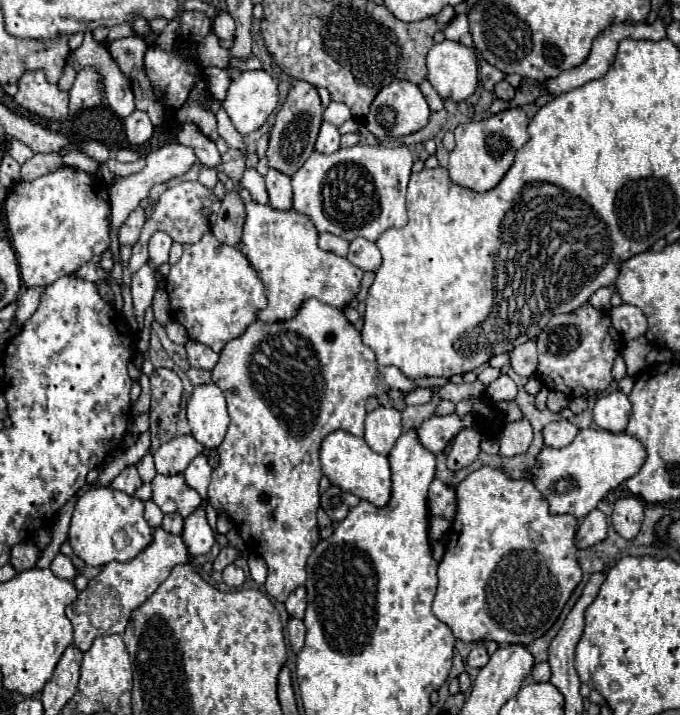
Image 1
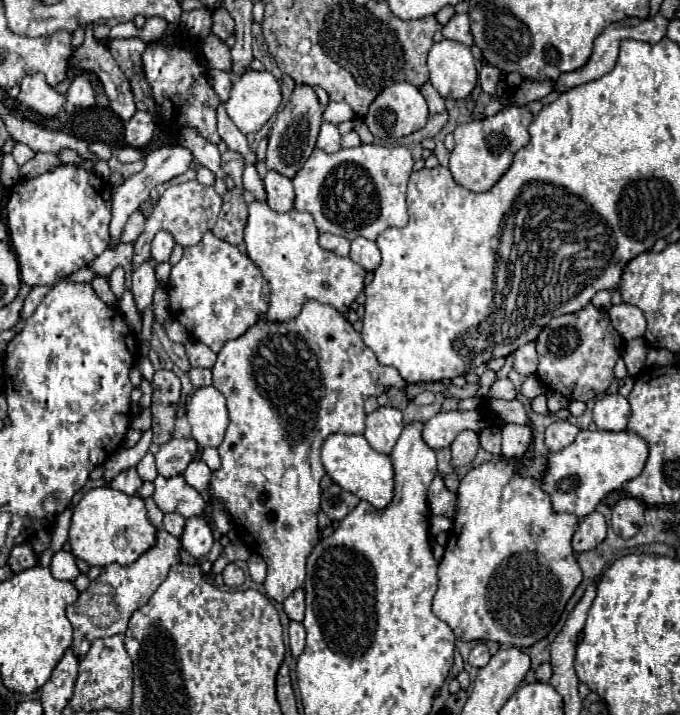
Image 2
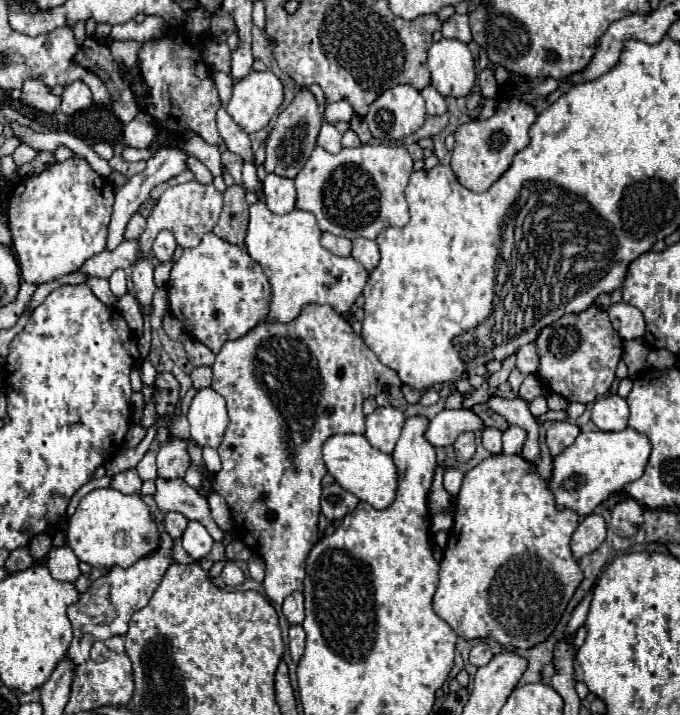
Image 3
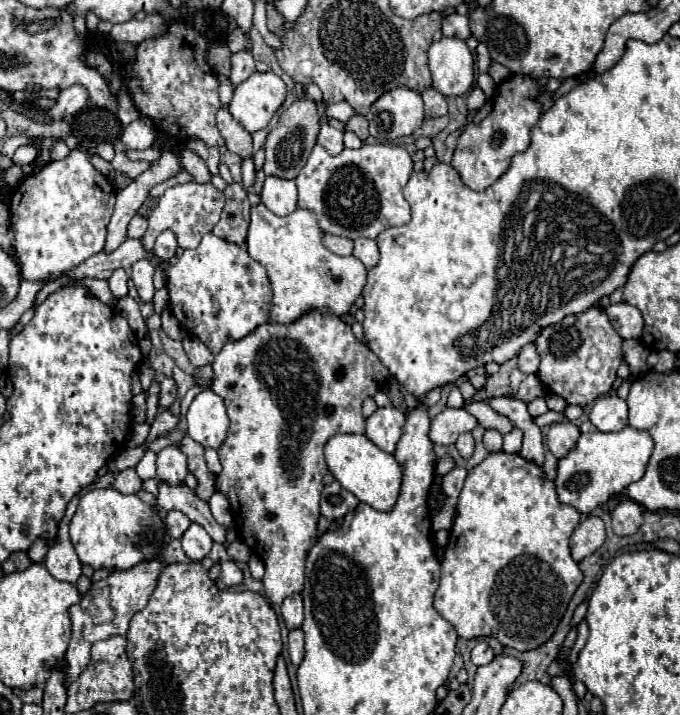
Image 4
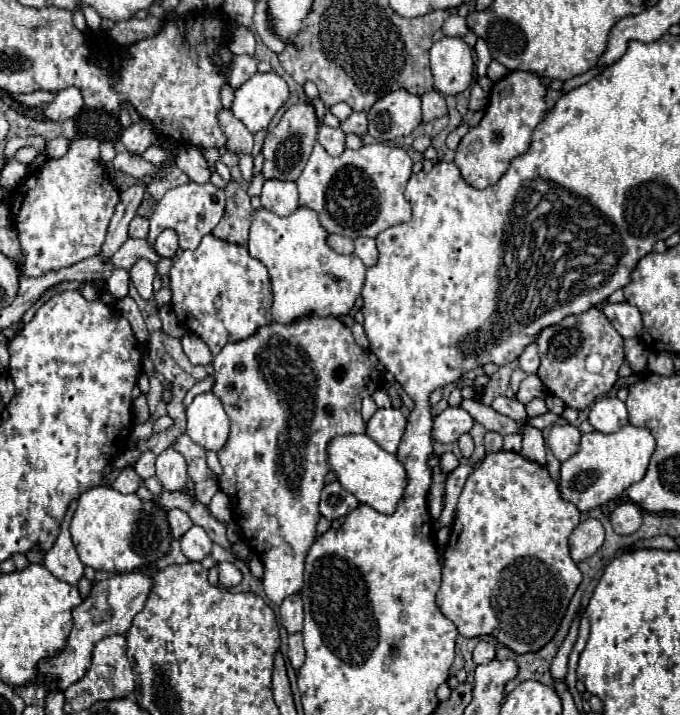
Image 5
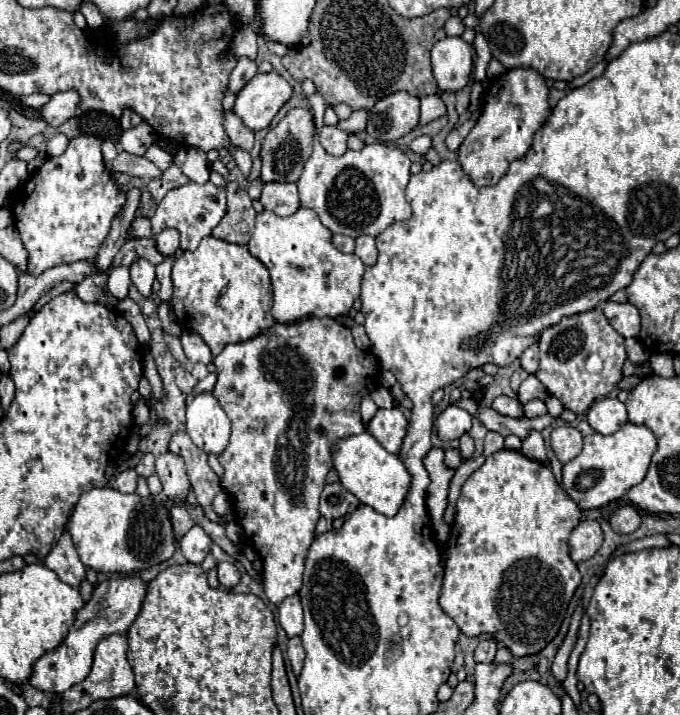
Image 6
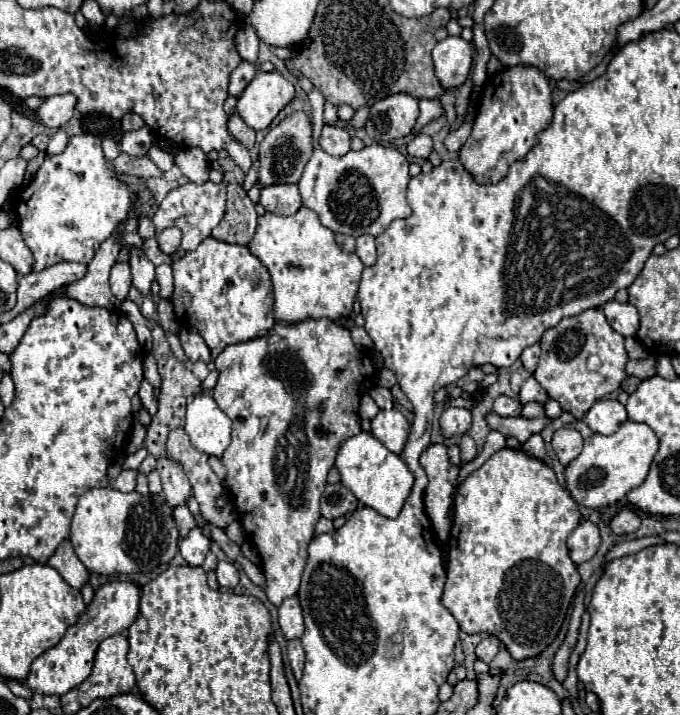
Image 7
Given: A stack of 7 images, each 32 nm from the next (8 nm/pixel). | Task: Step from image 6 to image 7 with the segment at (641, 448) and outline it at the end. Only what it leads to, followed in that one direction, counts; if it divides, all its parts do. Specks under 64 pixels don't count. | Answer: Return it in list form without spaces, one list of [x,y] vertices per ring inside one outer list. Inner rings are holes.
[[[626,420],[618,432],[612,436],[592,434],[584,440],[584,450],[576,460],[566,466],[566,486],[572,498],[588,508],[600,508],[622,500],[632,488],[638,488],[646,476],[648,468],[660,448],[660,440],[648,424]]]

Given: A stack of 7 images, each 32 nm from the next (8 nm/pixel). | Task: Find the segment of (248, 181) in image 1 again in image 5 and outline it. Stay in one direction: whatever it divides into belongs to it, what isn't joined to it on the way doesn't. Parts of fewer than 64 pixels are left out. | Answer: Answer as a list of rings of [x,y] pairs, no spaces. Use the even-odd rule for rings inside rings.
[[[236,152],[236,156],[238,156],[238,164],[240,164],[244,180],[250,182],[252,180],[252,156],[250,154],[242,154],[242,152]]]

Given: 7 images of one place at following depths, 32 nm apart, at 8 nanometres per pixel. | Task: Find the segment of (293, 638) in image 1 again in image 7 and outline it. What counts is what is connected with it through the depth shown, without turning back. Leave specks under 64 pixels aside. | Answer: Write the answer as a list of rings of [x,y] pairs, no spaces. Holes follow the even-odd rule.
[[[300,640],[288,642],[288,660],[290,660],[290,666],[292,666],[294,678],[300,682],[300,676],[304,672],[304,650],[302,650]]]

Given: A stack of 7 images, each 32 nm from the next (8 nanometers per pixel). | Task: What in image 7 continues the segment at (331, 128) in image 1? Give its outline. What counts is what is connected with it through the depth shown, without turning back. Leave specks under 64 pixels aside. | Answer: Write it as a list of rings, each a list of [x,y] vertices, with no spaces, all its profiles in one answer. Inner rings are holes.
[[[326,124],[322,128],[318,144],[330,156],[344,156],[344,154],[350,152],[350,134],[346,132],[346,128],[338,128],[338,126],[328,126]]]

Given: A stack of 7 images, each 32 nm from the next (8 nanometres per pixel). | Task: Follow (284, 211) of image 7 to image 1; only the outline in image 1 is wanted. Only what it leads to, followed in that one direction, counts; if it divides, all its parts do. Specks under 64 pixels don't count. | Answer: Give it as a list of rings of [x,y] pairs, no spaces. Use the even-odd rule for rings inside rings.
[[[270,168],[266,174],[266,190],[268,190],[270,206],[274,210],[290,210],[292,208],[292,184],[286,174]]]

